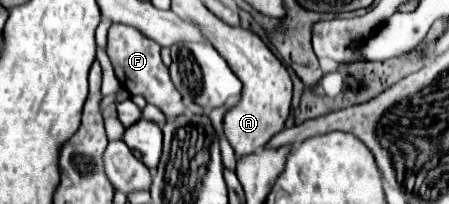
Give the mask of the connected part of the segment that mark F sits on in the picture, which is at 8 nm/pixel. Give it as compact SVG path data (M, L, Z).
M112 24L110 32L108 32L106 50L112 60L116 78L130 94L144 96L146 102L158 106L168 120L172 120L172 116L180 116L186 112L186 106L182 104L182 96L180 96L180 92L176 92L176 88L170 80L168 68L164 66L164 62L160 58L160 46L154 40L146 38L136 28L130 28L124 24Z

